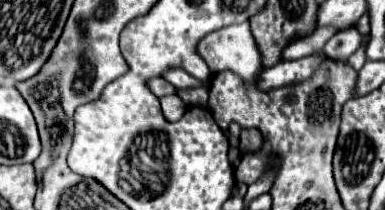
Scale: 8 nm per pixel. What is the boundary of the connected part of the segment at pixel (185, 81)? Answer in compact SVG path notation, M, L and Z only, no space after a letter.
M169 70L169 74L165 76L165 80L169 80L175 88L199 88L199 86L209 87L209 82L191 78L189 74L185 74L185 70Z

